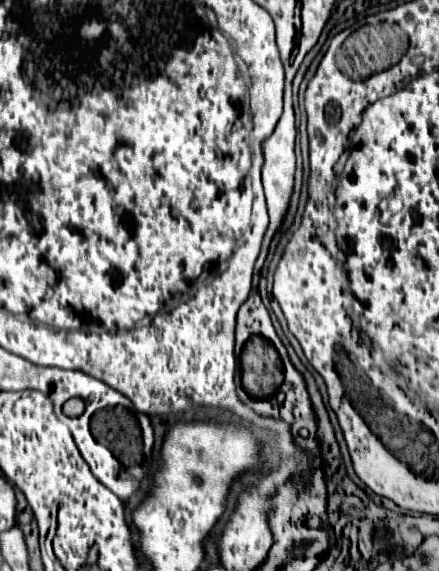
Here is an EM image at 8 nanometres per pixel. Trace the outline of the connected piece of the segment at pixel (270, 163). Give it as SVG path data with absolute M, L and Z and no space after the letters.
M285 79L285 88L283 94L283 113L277 123L277 127L275 127L275 131L273 131L273 133L271 133L271 135L269 135L269 137L267 137L267 139L263 141L263 171L261 171L261 173L263 173L263 188L267 209L269 209L269 227L267 227L267 230L264 234L261 244L261 250L254 265L252 289L249 295L251 295L253 291L257 291L258 293L257 288L261 269L268 254L269 246L273 236L275 235L275 231L277 231L277 227L281 225L281 221L283 221L283 215L285 215L285 211L287 211L287 207L289 207L289 197L291 197L291 191L293 191L293 173L295 173L295 151L293 151L293 147L295 147L295 135L297 135L297 127L295 127L293 99L291 99L291 81L293 81L293 79Z

